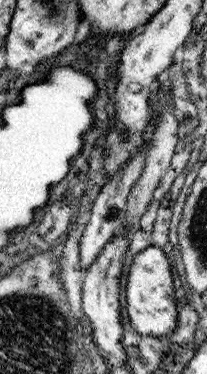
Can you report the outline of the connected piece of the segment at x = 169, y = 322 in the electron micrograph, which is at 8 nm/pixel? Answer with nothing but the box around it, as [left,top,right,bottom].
[126,247,178,338]

